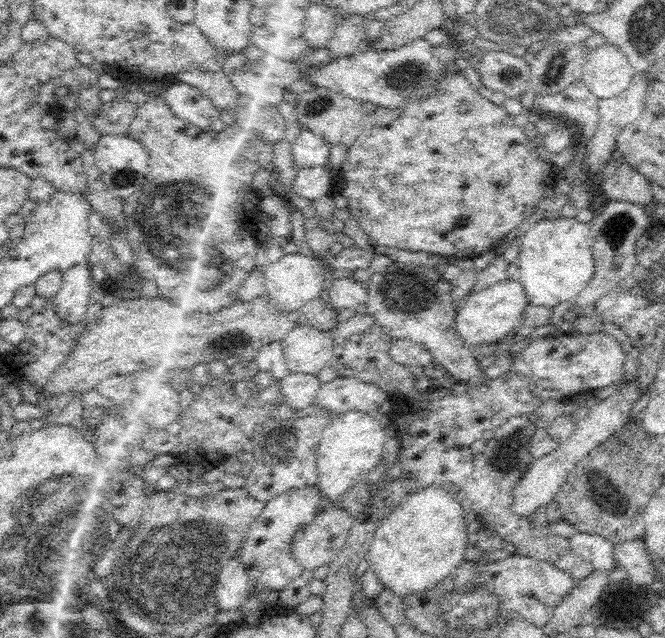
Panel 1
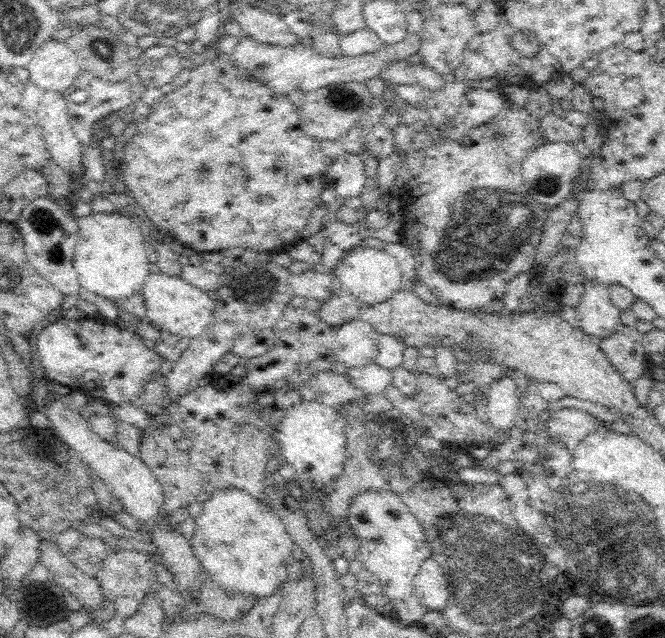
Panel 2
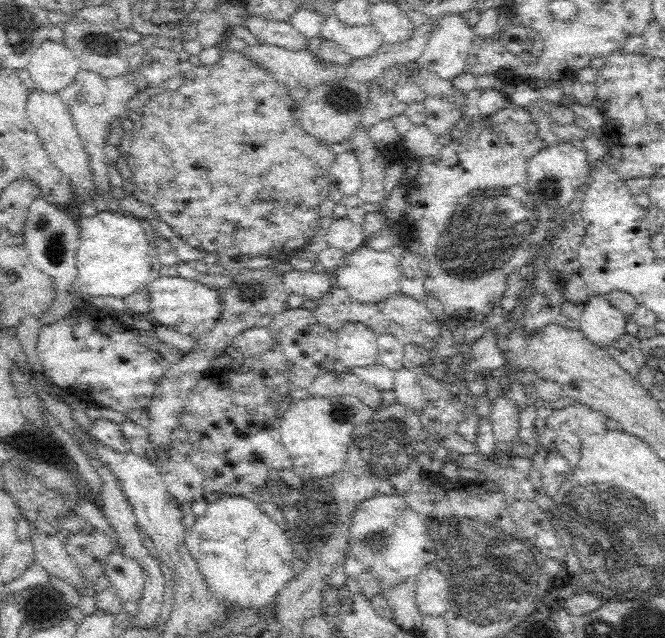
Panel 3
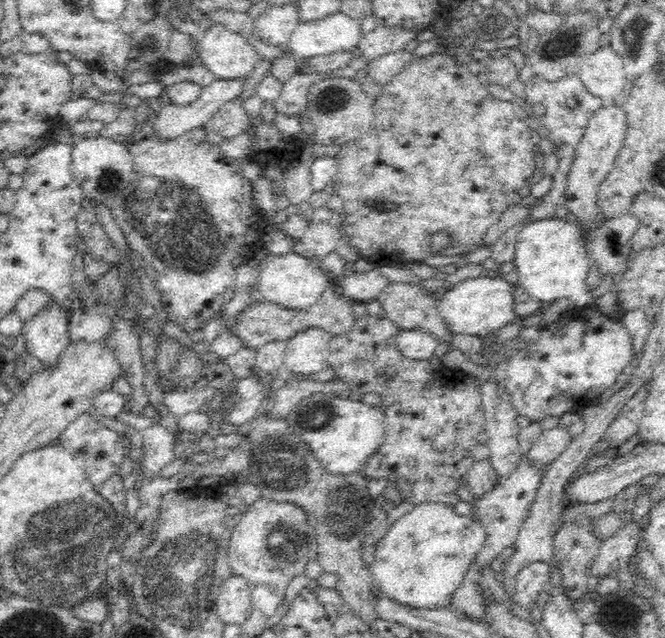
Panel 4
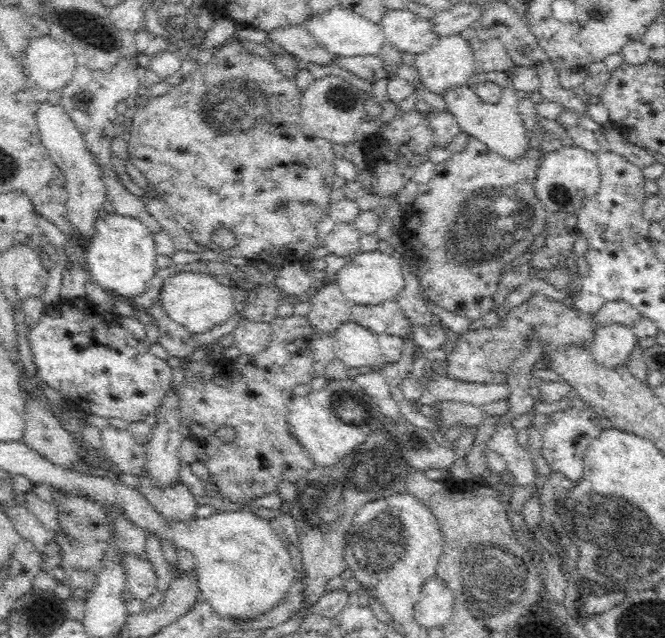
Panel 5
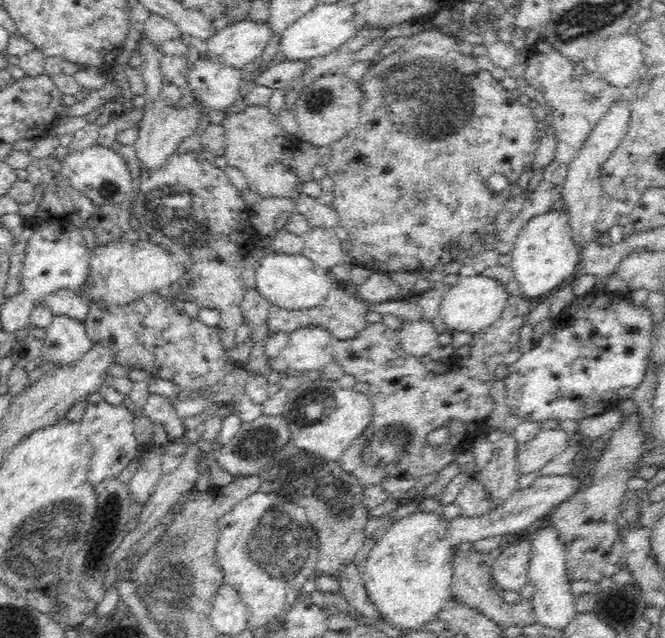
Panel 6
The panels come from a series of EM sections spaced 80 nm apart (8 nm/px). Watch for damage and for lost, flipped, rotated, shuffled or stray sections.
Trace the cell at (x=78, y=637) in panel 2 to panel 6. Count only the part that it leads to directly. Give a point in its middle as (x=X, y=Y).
(x=555, y=607)

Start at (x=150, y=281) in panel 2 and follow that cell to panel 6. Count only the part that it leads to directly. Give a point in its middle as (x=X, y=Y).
(x=473, y=304)

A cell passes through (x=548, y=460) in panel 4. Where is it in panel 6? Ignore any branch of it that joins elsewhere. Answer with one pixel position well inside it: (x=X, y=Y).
(x=549, y=444)

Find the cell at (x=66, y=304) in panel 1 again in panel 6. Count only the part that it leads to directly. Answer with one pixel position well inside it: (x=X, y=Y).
(x=65, y=339)

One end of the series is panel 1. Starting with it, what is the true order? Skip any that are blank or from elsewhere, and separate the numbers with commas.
1, 2, 3, 4, 5, 6

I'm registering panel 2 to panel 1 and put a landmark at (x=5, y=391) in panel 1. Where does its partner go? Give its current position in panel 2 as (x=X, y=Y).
(x=661, y=398)

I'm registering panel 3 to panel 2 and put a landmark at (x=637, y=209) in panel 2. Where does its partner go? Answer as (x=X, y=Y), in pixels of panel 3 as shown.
(x=637, y=209)

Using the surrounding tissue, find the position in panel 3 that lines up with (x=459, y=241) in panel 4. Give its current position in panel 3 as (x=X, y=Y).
(x=208, y=239)

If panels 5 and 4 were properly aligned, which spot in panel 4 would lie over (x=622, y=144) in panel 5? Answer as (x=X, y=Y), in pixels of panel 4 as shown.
(x=43, y=135)

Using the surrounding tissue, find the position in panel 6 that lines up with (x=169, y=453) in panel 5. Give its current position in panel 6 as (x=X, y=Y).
(x=497, y=451)

